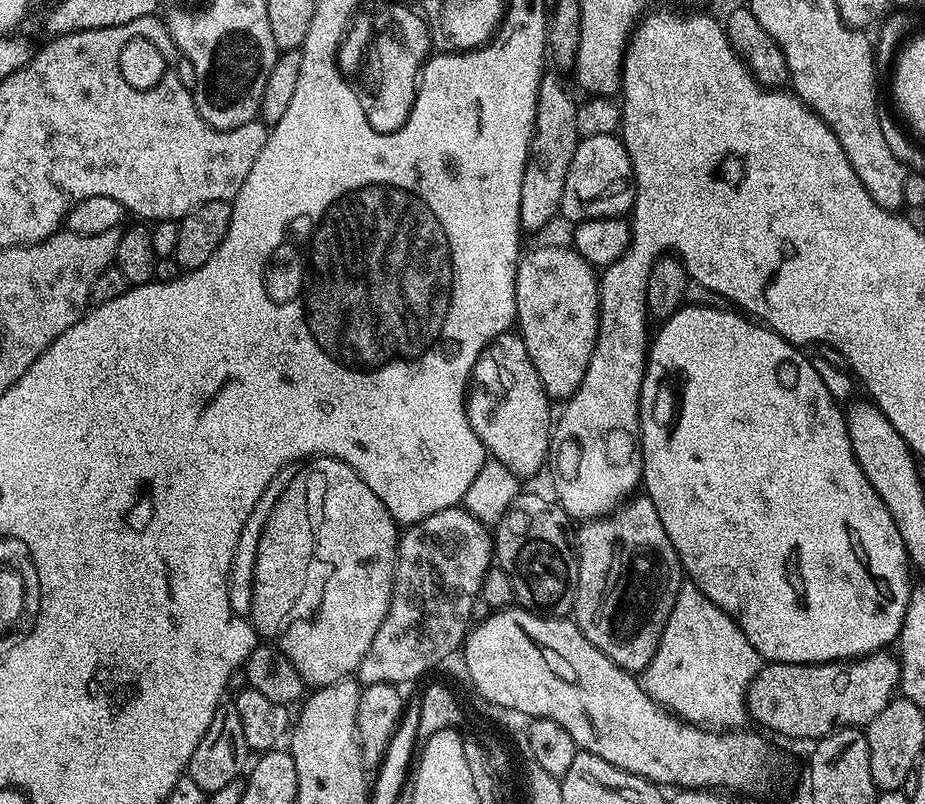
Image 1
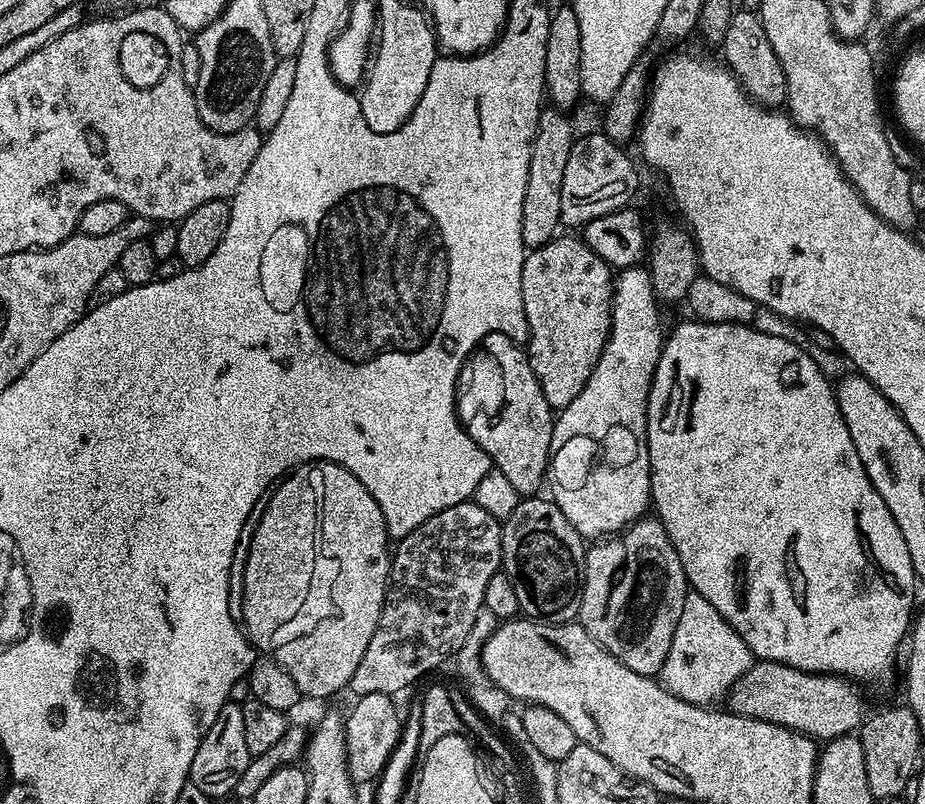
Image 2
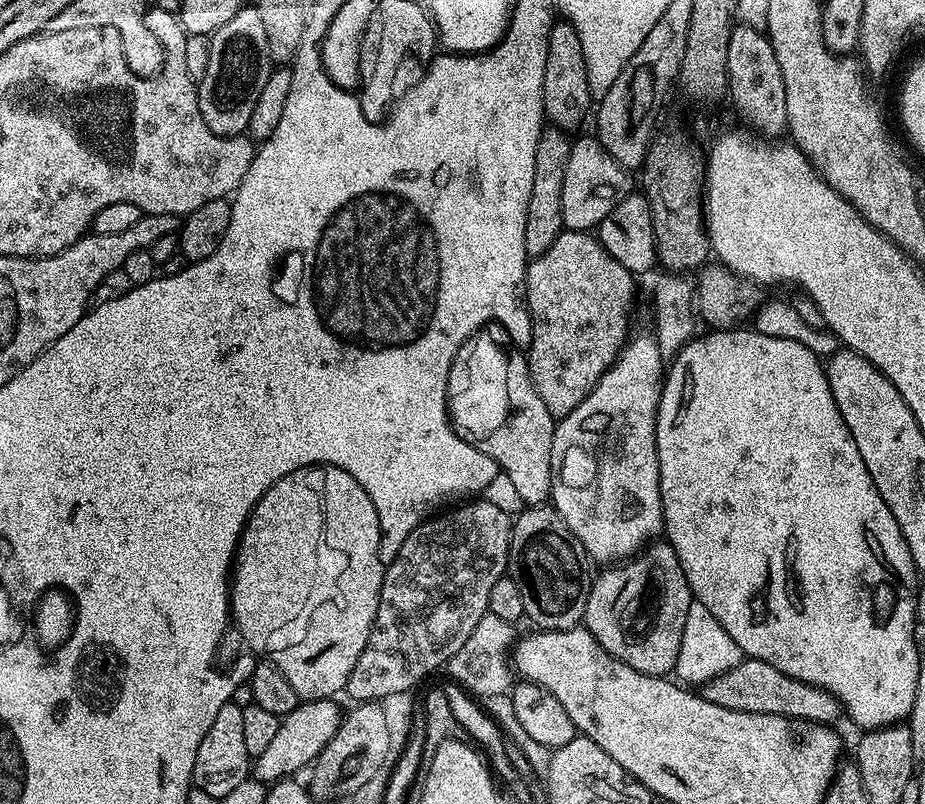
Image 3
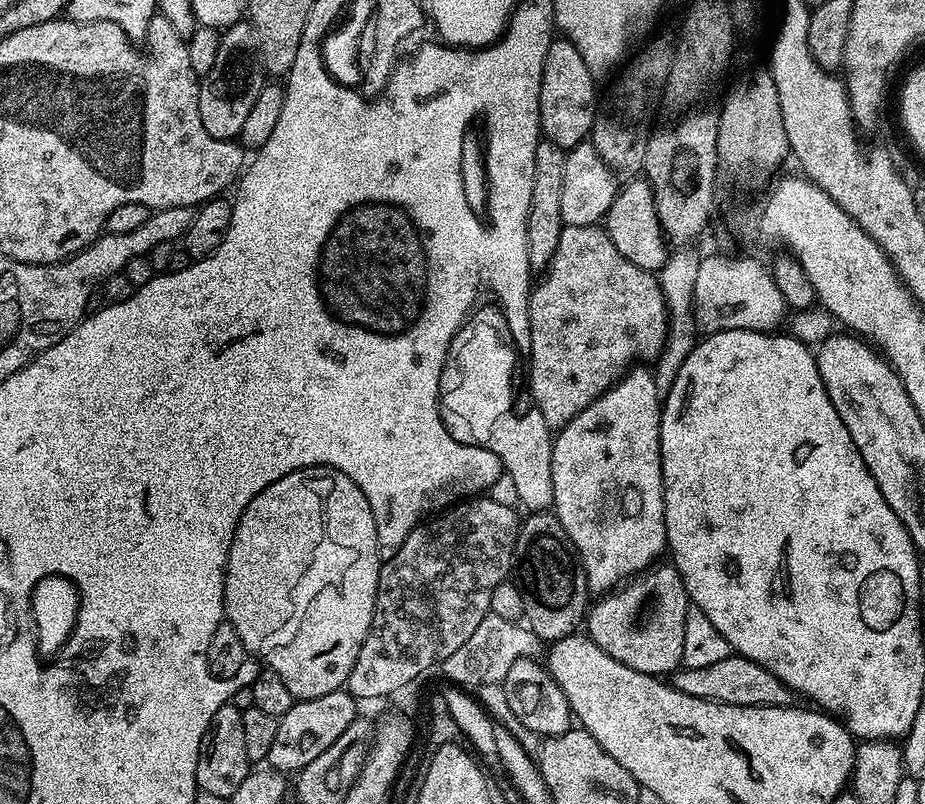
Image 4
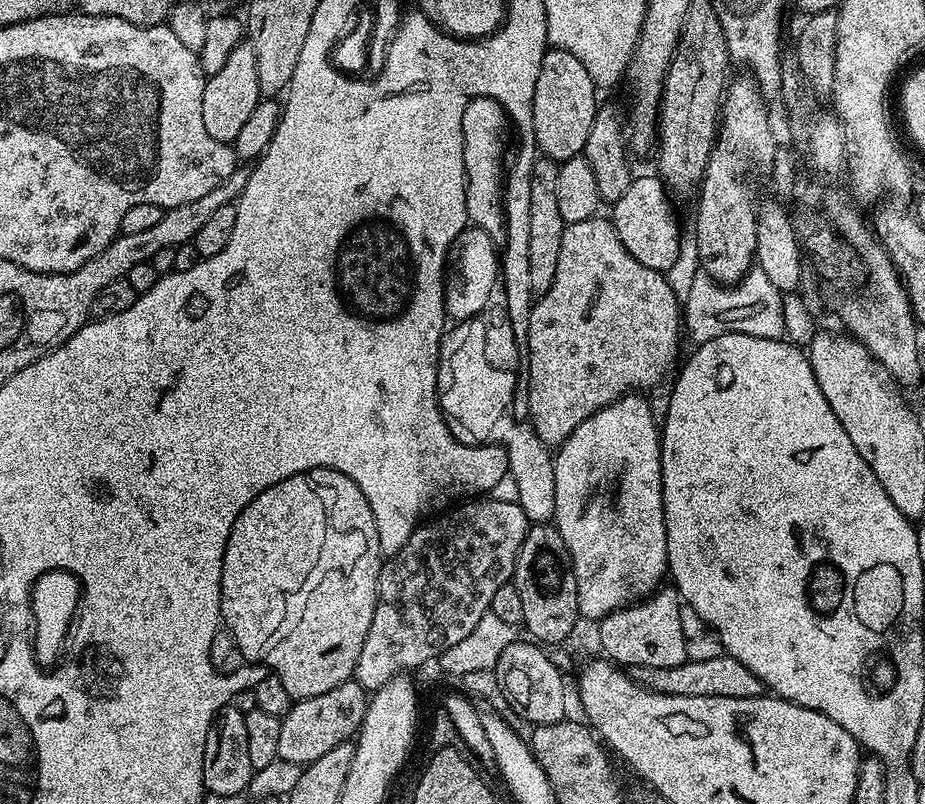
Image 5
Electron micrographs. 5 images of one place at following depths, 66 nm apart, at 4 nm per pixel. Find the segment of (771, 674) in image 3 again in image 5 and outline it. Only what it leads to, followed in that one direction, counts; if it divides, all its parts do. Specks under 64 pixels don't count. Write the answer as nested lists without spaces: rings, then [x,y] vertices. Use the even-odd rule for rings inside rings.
[[[721,654],[718,658],[686,660],[676,667],[640,667],[633,669],[633,677],[649,691],[672,697],[722,697],[754,698],[765,695],[766,689],[760,679],[738,658]]]

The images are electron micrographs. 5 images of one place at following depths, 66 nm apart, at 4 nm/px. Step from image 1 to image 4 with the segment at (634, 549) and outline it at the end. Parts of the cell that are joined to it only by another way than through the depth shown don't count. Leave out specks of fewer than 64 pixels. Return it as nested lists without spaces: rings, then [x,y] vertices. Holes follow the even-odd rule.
[[[657,563],[597,600],[586,613],[586,632],[610,658],[630,666],[630,670],[657,678],[667,677],[681,667],[690,601],[672,563]]]

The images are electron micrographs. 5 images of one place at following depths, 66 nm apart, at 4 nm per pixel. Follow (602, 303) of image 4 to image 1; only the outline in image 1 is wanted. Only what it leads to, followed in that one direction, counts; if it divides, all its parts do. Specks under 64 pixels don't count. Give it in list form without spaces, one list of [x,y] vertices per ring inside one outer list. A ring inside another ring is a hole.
[[[575,247],[568,248],[536,248],[533,252],[525,251],[520,257],[519,264],[516,265],[516,318],[518,321],[519,335],[524,338],[524,345],[528,351],[530,362],[534,366],[534,370],[538,370],[538,378],[544,387],[544,393],[553,401],[567,401],[578,390],[578,386],[582,382],[582,378],[588,369],[590,358],[594,354],[596,339],[600,333],[600,281],[598,272],[593,265],[589,264]]]

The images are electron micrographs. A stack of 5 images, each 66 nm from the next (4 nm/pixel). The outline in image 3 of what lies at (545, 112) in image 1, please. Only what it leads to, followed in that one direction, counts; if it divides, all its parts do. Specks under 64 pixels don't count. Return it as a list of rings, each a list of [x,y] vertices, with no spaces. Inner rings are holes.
[[[555,126],[545,127],[534,150],[534,186],[531,187],[530,204],[526,211],[525,246],[529,257],[546,254],[550,246],[565,231],[562,218],[562,178],[566,178],[566,158],[570,158],[572,140],[567,131]]]

